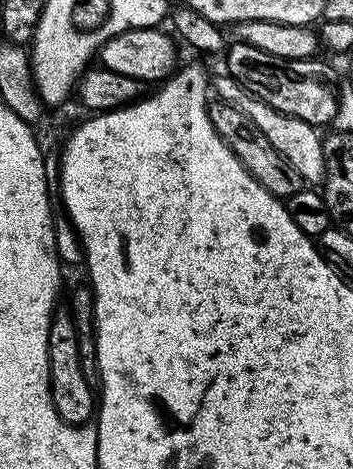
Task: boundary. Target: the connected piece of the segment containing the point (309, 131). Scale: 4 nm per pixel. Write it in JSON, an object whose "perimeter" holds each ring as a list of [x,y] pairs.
{"perimeter":[[[220,72],[216,78],[214,75],[210,79],[209,86],[218,101],[226,102],[228,106],[237,108],[237,112],[249,116],[249,120],[253,120],[253,124],[257,124],[257,128],[261,128],[261,133],[269,139],[269,144],[273,144],[273,148],[277,148],[280,156],[285,156],[285,161],[295,169],[297,176],[303,178],[304,183],[322,183],[327,154],[323,150],[324,135],[316,126],[297,116],[285,116],[285,112],[277,112],[277,108],[265,104],[265,100],[253,96],[244,86],[237,84],[237,80],[233,80],[233,76],[229,73]]]}

